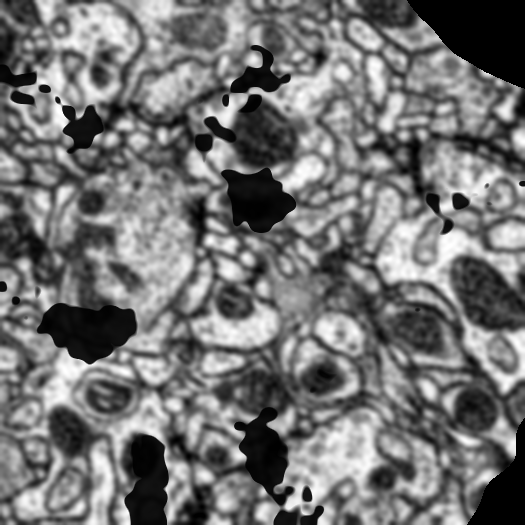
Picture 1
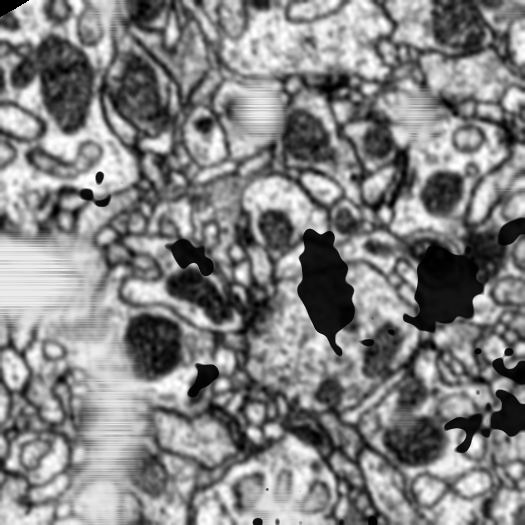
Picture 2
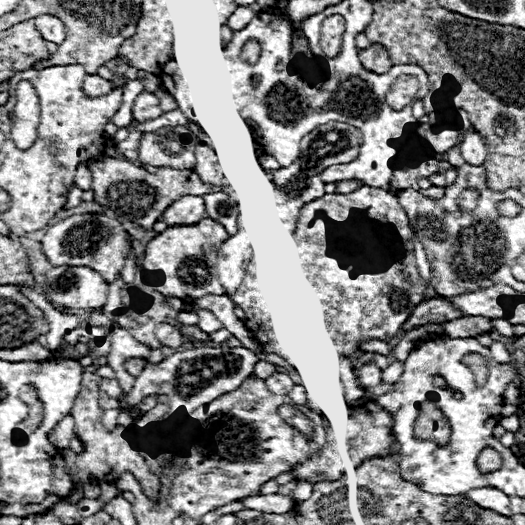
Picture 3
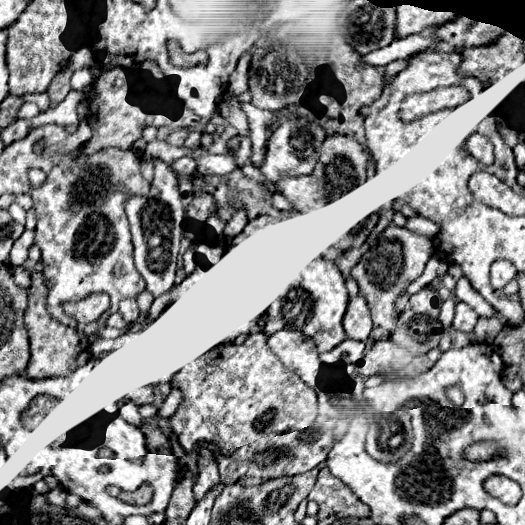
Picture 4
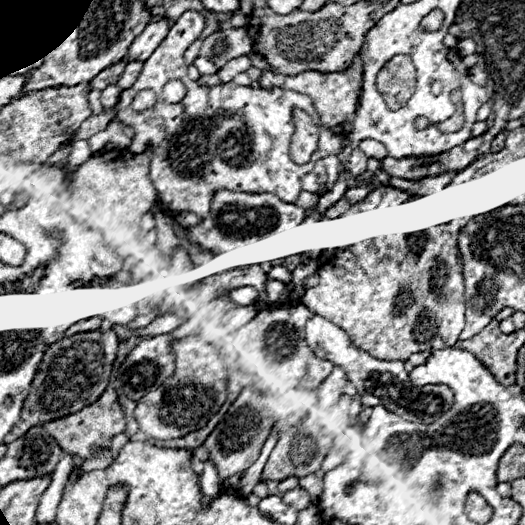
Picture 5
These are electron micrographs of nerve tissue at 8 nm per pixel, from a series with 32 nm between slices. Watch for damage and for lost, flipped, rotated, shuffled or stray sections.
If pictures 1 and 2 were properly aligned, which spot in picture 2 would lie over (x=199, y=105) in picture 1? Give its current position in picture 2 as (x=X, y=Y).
(x=185, y=408)

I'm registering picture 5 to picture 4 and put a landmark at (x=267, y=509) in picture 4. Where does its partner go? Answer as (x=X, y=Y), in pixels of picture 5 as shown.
(x=493, y=276)

